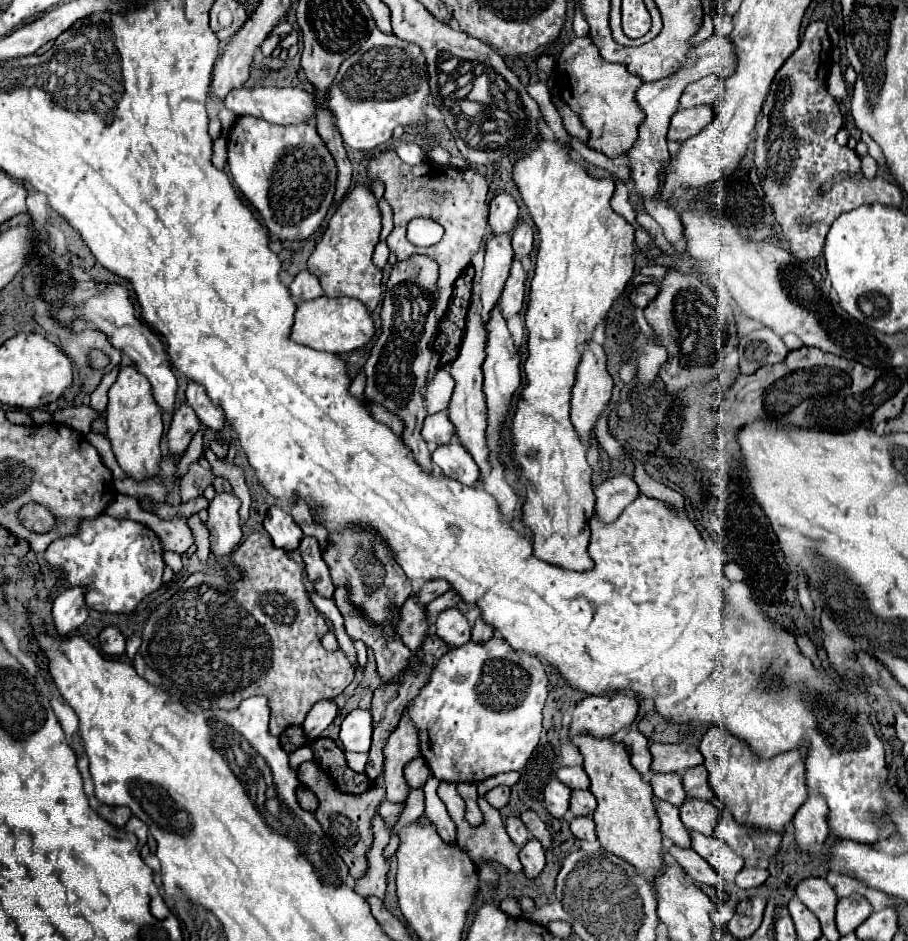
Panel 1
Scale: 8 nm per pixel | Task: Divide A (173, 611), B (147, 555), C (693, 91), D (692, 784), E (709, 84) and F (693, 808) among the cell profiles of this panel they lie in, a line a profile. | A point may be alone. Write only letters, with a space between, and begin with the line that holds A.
A
B
C E
D
F

